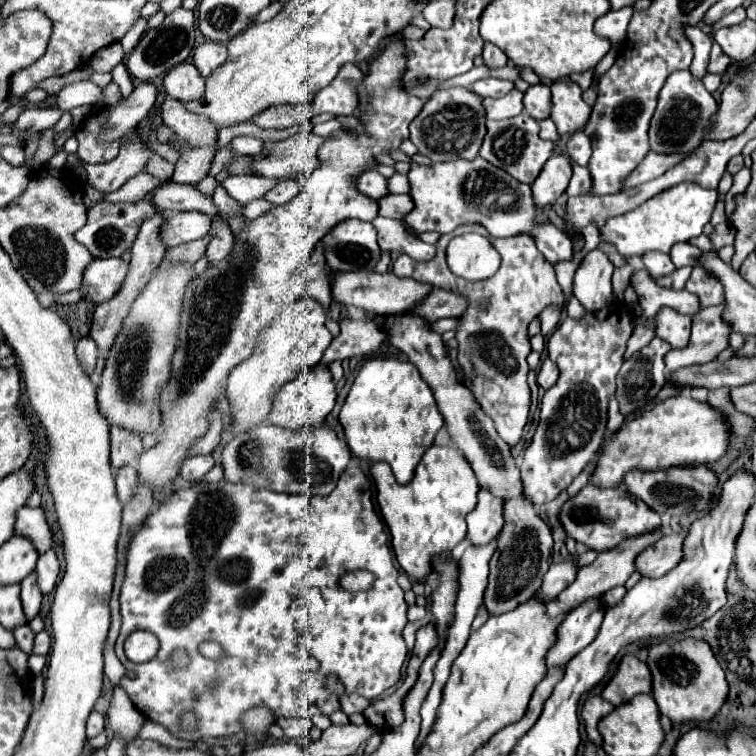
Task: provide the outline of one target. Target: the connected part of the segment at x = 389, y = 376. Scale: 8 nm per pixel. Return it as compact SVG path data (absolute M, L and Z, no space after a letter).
M377 357L365 361L359 369L339 413L339 423L351 455L369 463L389 463L397 483L407 485L413 479L423 453L433 445L433 439L443 425L443 415L437 409L429 385L421 379L413 363Z

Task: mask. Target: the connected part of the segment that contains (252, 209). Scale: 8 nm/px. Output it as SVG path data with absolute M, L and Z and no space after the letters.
M255 199L255 201L251 201L249 205L243 207L243 215L245 215L245 219L251 221L251 219L257 219L257 217L269 213L273 207L275 205L269 203L269 201L265 201L265 199Z

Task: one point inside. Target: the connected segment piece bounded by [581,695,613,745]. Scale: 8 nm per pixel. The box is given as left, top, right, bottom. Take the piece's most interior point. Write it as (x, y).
(594, 707)

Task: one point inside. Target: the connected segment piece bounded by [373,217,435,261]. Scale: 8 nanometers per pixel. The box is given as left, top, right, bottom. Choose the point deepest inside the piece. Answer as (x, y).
(393, 235)

